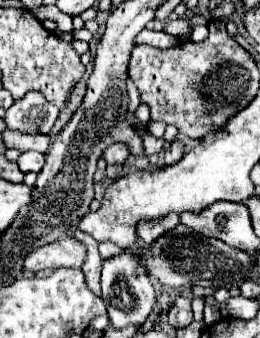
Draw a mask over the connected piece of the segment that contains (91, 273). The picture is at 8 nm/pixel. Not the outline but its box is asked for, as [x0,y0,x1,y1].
[73,232,103,294]

